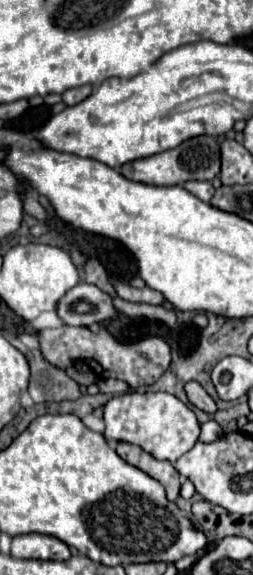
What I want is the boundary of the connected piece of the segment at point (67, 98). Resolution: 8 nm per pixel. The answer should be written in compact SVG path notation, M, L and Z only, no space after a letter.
M81 86L81 88L71 88L71 90L67 90L65 94L63 94L63 102L67 104L67 106L75 106L75 104L79 104L81 100L85 100L89 94L93 92L93 86Z

